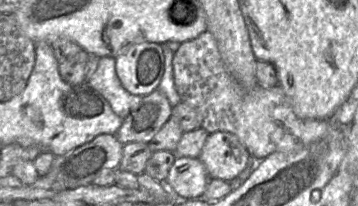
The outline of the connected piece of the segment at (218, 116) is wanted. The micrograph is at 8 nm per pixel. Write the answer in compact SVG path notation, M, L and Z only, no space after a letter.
M205 31L197 38L180 43L173 57L173 73L176 90L182 102L193 107L201 117L201 127L208 133L229 132L246 147L252 160L263 160L274 152L297 152L321 140L328 131L328 120L300 119L277 85L263 88L257 85L251 90L242 87L227 71L213 35Z

